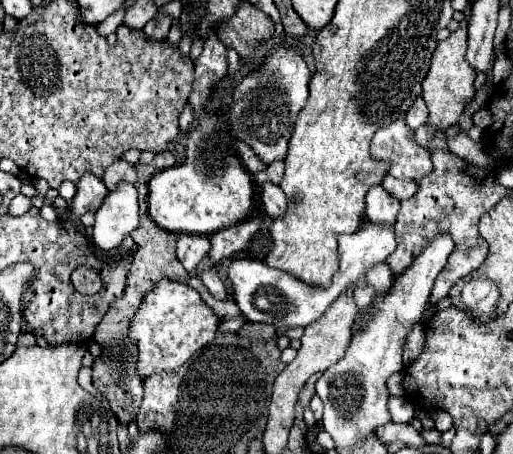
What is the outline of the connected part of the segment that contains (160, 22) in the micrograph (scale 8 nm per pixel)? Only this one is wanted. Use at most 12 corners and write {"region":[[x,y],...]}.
{"region":[[156,16],[144,26],[152,42],[164,42],[172,20]]}

